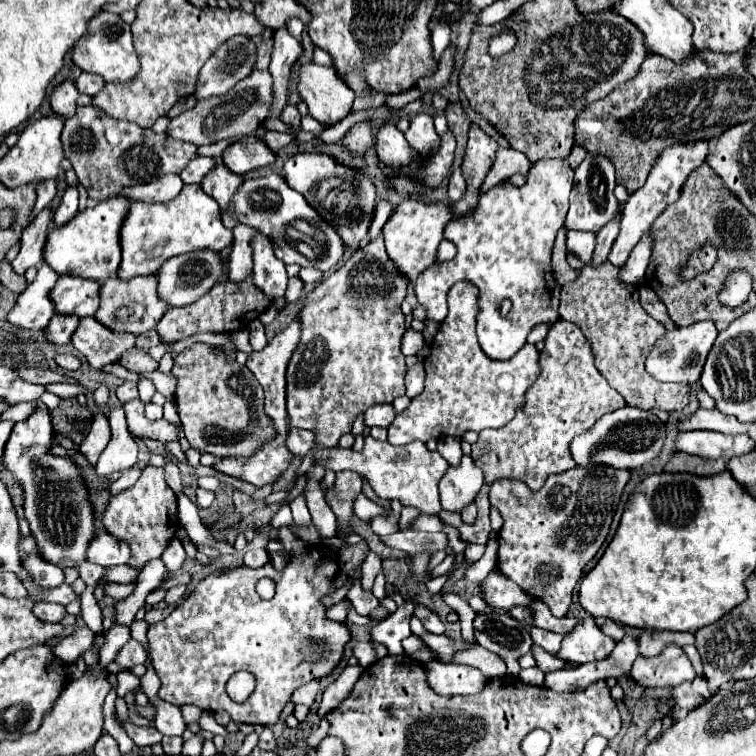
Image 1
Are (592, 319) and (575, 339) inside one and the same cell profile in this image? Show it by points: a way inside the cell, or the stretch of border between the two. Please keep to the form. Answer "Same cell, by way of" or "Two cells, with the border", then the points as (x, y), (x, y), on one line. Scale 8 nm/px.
Two cells, with the border (560, 319), (579, 325), (579, 328), (585, 333), (593, 349), (594, 359), (599, 372), (605, 376), (609, 384), (617, 392), (623, 395), (626, 401)

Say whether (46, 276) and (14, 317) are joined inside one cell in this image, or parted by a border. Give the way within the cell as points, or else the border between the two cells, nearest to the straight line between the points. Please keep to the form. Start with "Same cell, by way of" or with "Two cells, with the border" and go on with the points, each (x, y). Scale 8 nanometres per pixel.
Same cell, by way of (36, 303)

